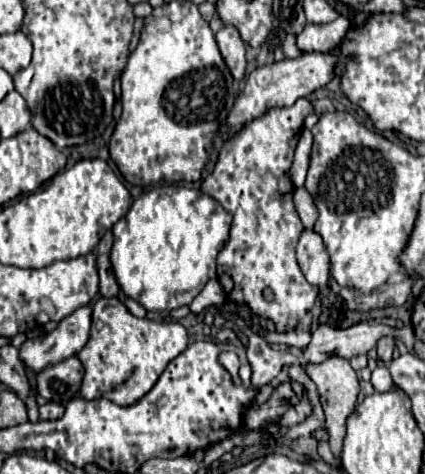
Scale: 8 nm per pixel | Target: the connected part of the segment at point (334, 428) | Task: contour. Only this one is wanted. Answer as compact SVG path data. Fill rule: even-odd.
M329 357L327 361L323 361L319 365L307 365L305 369L307 369L307 375L313 379L313 383L317 385L317 393L319 393L321 407L323 407L323 413L325 413L325 429L329 433L331 453L335 457L339 457L341 445L343 445L343 439L345 439L345 419L347 419L349 413L353 413L355 403L357 403L357 393L359 393L357 373L349 365L349 361L341 359L341 357Z

